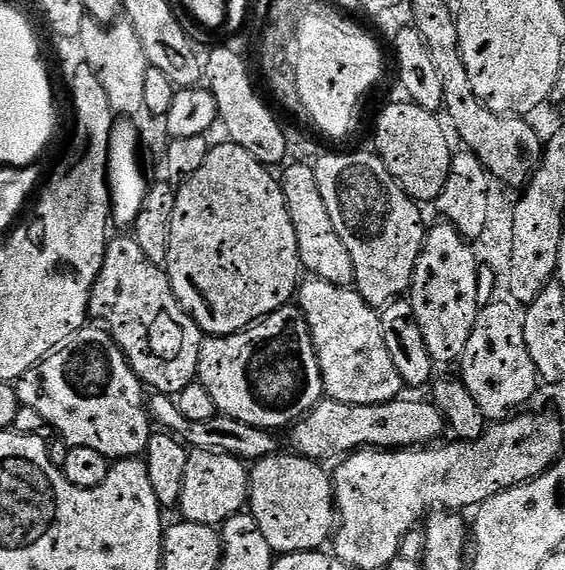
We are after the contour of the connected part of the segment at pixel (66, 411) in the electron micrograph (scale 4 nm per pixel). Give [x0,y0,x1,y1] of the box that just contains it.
[16,324,152,460]

